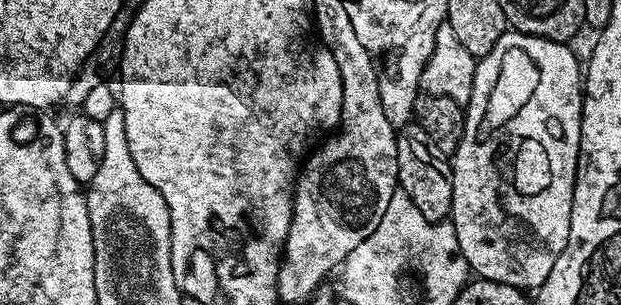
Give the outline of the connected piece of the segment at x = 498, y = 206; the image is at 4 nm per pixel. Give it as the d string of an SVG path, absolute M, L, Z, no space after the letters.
M507 29L500 37L500 41L496 41L496 45L492 45L489 53L477 60L470 101L464 107L466 113L464 133L460 137L460 145L454 150L452 156L452 205L448 219L456 229L456 241L460 241L460 253L464 253L471 272L479 279L496 281L523 289L540 288L544 285L548 273L552 273L552 265L556 265L560 253L564 253L564 245L568 245L568 233L572 221L572 201L574 200L574 178L578 172L584 94L584 71L580 63L578 67L578 59L574 56L572 48L573 46L565 43L557 43L544 37L526 35L523 31Z

